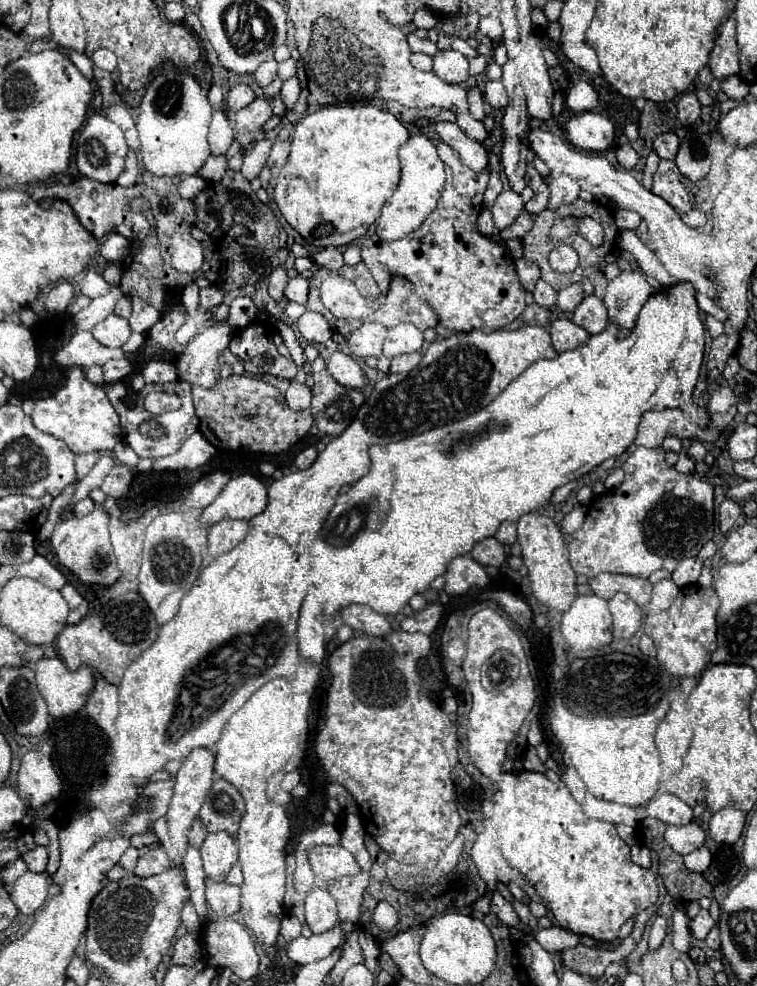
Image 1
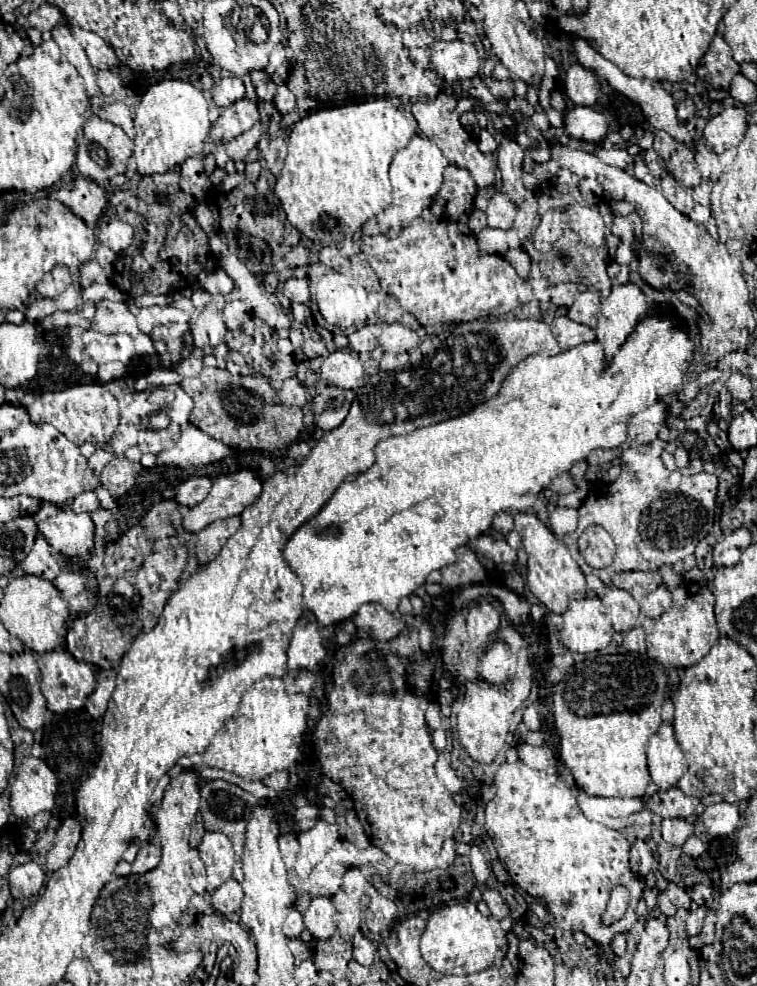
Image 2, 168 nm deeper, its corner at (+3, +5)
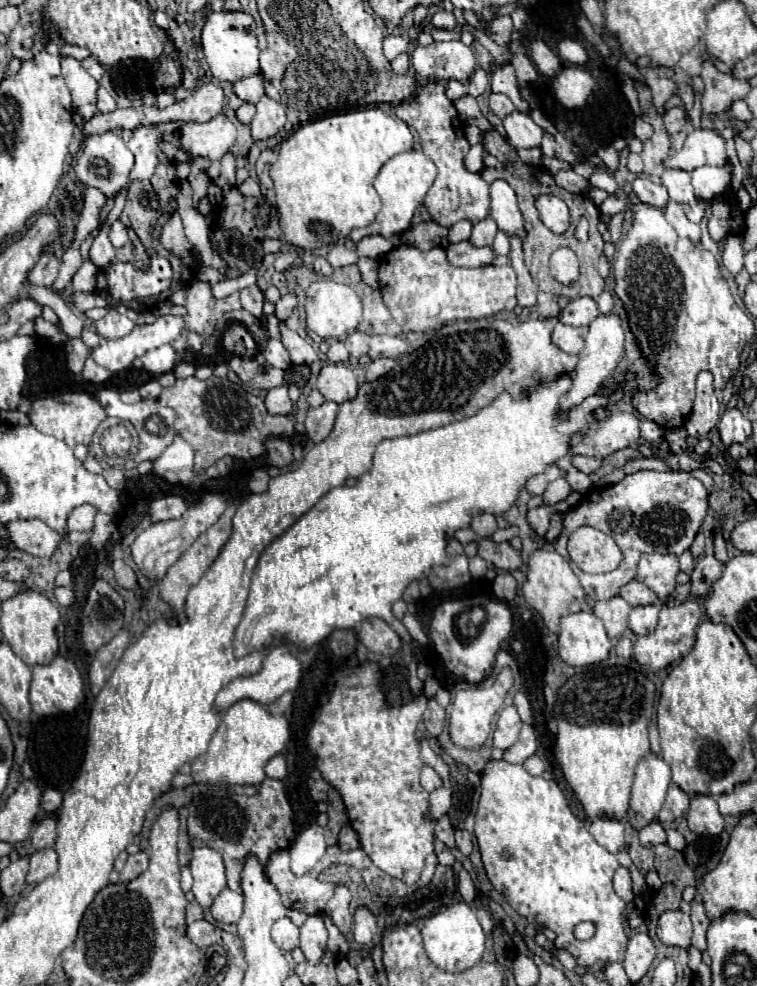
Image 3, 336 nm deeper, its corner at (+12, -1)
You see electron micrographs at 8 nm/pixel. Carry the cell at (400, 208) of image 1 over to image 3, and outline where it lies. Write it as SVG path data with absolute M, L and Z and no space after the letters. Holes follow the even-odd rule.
M406 151L406 153L400 153L396 157L392 157L378 173L376 177L376 191L378 195L382 197L382 209L380 213L376 215L374 223L368 227L368 229L354 229L350 233L350 239L354 243L358 243L362 237L366 235L382 235L382 237L392 237L392 235L400 235L404 233L406 229L410 229L410 221L414 217L414 213L418 211L418 207L422 205L428 189L432 187L436 179L436 165L422 153L422 151Z

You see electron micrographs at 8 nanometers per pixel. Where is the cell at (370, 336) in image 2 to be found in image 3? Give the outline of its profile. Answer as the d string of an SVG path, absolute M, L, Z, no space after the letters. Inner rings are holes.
M354 331L352 335L348 335L346 339L346 349L352 357L362 357L368 353L368 343L370 343L370 335L362 333L362 331Z

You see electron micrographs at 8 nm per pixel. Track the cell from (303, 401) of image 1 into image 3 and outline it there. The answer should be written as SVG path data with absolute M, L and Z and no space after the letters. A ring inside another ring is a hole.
M286 385L270 389L264 403L266 403L266 409L268 409L270 415L290 415L290 411L294 407L290 397L288 397L288 387Z

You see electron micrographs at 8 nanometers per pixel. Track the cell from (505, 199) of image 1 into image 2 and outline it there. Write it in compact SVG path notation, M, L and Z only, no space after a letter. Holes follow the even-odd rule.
M497 191L491 199L489 205L485 207L485 217L487 217L487 227L491 229L511 229L511 223L515 219L515 205L513 201Z

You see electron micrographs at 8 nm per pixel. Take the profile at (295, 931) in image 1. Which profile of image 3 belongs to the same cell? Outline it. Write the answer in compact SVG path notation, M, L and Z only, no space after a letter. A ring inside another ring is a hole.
M282 917L272 925L272 939L280 949L292 951L298 947L298 927L288 917Z

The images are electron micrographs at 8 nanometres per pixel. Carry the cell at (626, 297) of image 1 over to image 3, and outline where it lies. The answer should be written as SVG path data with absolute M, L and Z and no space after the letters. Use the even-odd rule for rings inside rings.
M600 315L590 323L590 331L584 343L584 349L578 353L578 365L576 369L570 373L572 377L572 389L568 393L564 393L564 397L560 399L560 411L568 411L576 405L580 405L586 397L592 397L596 393L600 393L600 389L608 383L608 379L612 377L614 369L618 367L618 361L624 355L624 331L620 325L620 317L616 315Z

